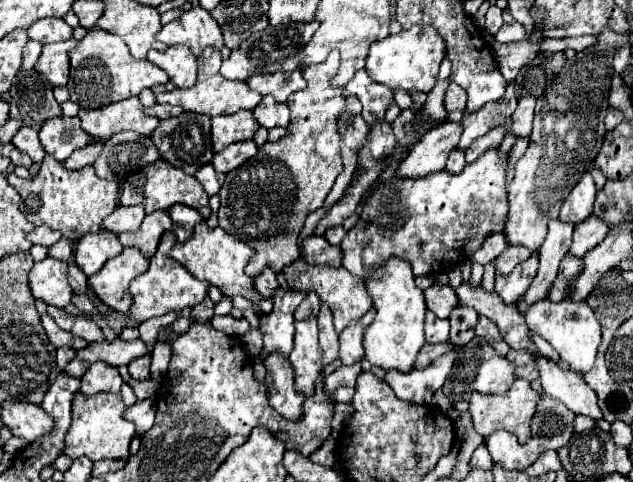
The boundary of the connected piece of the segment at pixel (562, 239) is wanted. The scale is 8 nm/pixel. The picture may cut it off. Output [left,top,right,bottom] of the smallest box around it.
[518,219,574,313]

